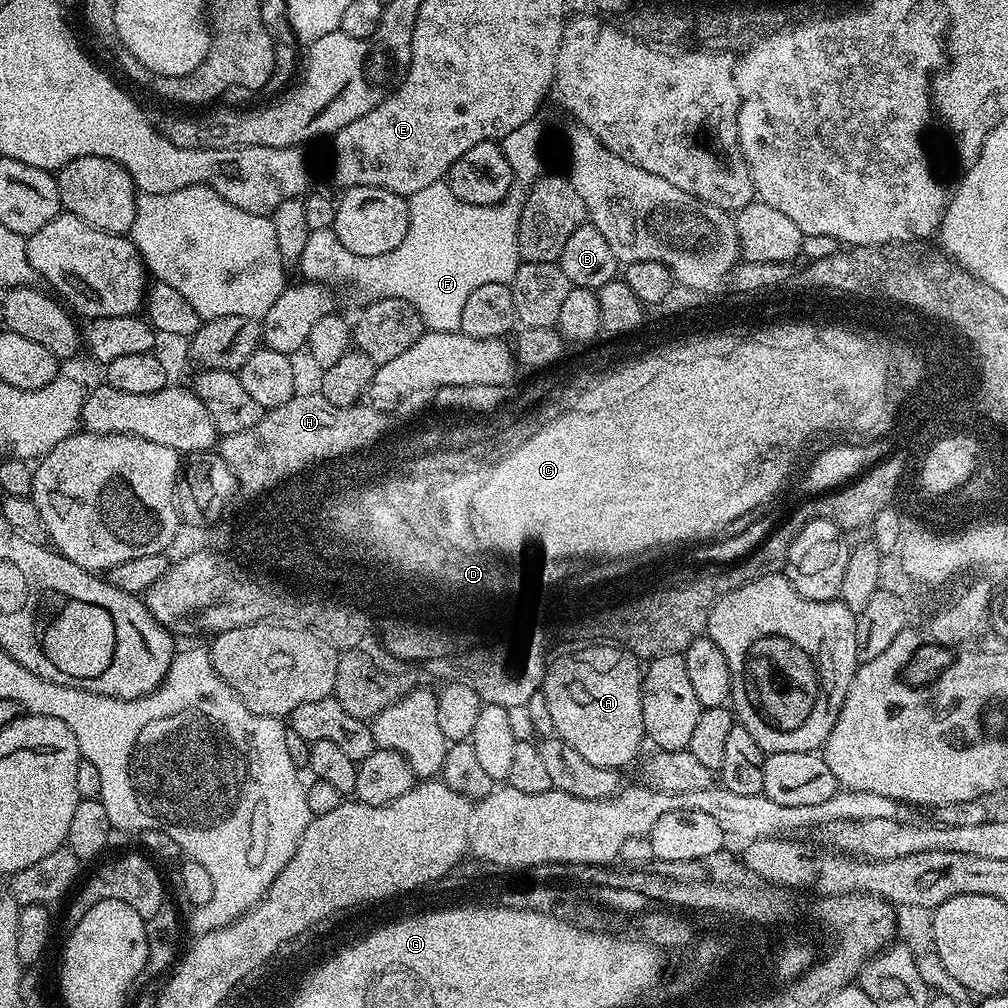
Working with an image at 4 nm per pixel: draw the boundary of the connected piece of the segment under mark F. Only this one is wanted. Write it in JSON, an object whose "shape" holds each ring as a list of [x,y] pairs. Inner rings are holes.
{"shape":[[[541,119],[526,122],[525,125],[512,130],[504,136],[501,148],[507,156],[513,170],[513,185],[507,198],[502,203],[490,206],[478,206],[474,203],[462,202],[455,197],[446,182],[426,186],[426,190],[418,190],[418,194],[407,197],[410,226],[406,230],[406,238],[390,250],[390,254],[377,256],[359,256],[350,254],[342,242],[332,233],[331,228],[311,231],[309,240],[298,261],[298,268],[304,271],[303,279],[308,282],[332,282],[341,280],[344,284],[361,284],[368,288],[369,301],[382,298],[402,298],[418,310],[425,329],[429,332],[459,332],[462,322],[462,310],[470,294],[478,290],[478,286],[486,286],[486,282],[509,283],[516,267],[522,262],[518,250],[518,222],[524,205],[525,193],[523,188],[531,187],[543,175],[542,169],[542,142],[544,140],[544,126]]]}

